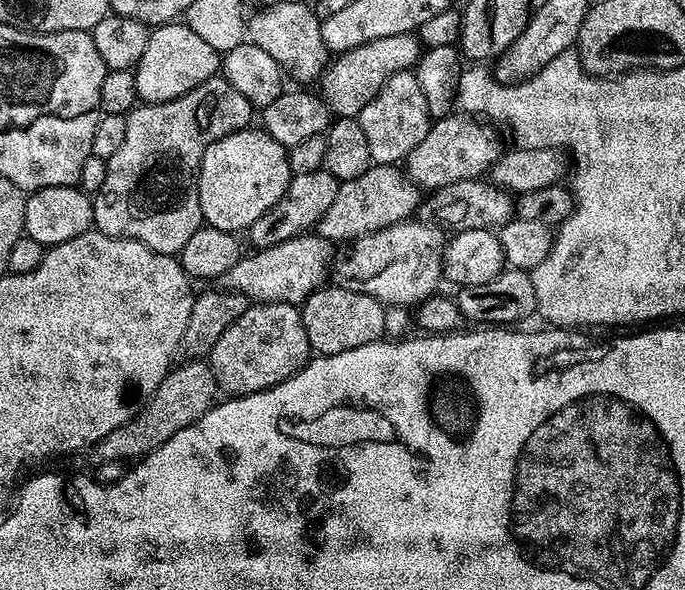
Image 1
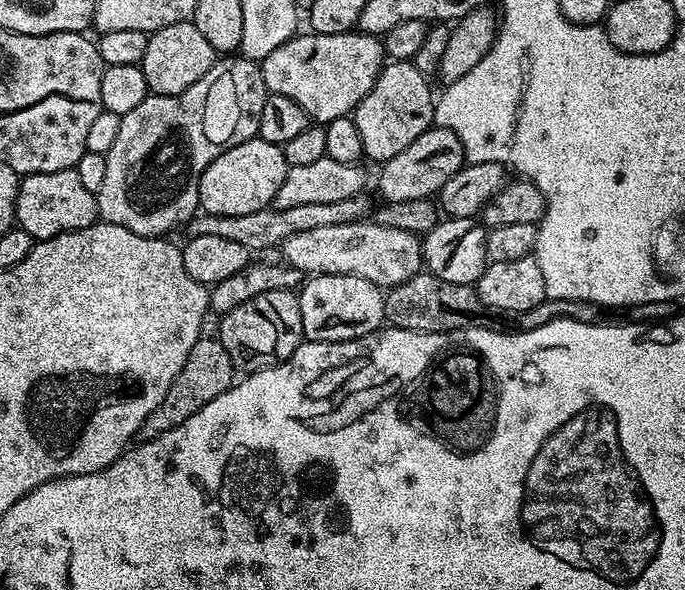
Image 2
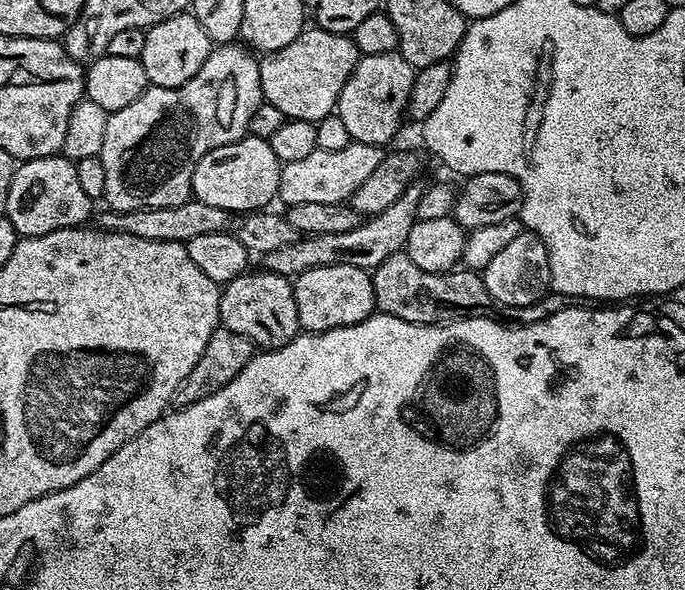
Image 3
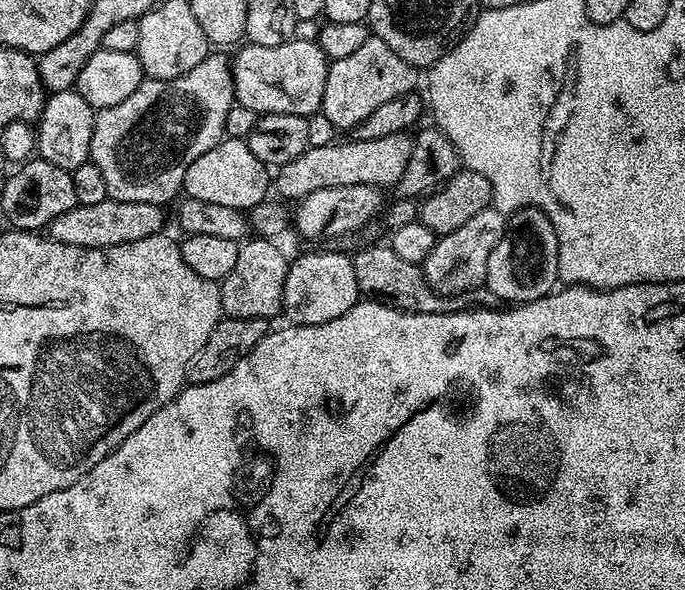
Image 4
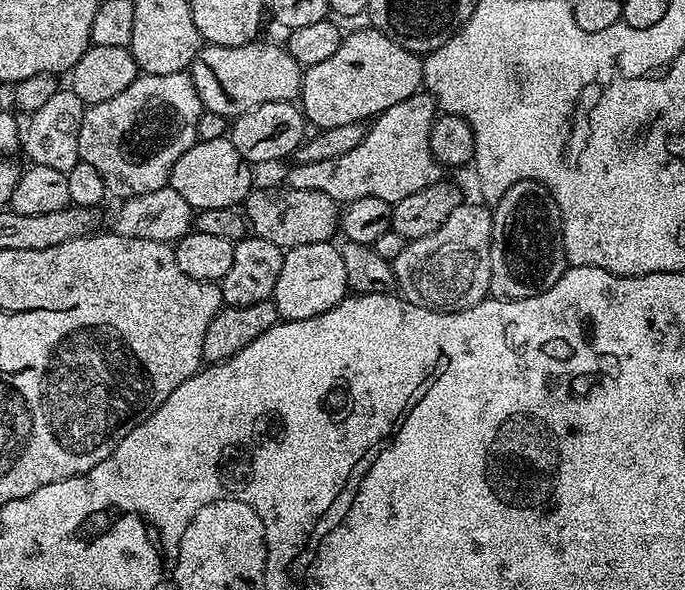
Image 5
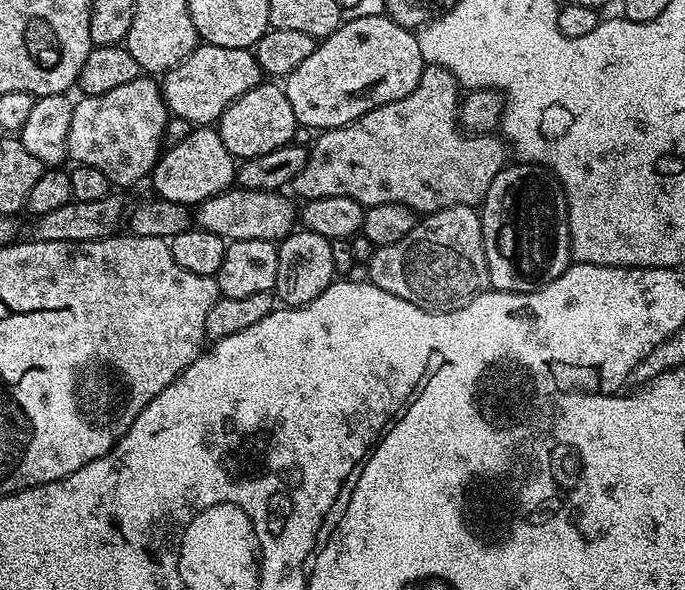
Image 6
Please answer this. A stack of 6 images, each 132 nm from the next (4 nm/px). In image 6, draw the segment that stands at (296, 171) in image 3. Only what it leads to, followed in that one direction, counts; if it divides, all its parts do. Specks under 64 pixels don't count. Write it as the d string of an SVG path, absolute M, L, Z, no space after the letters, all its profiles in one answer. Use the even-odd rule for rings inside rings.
M436 64L427 65L422 74L422 78L418 82L418 86L414 86L414 90L410 90L410 94L406 94L406 98L398 98L398 102L390 102L386 106L378 106L374 110L362 114L354 122L350 122L346 126L338 126L337 128L329 128L321 131L310 145L306 166L302 166L302 170L293 178L290 185L291 191L294 190L298 195L304 196L303 199L305 201L341 196L342 198L354 198L357 202L365 206L394 202L395 204L406 205L407 208L411 208L412 211L417 214L437 212L443 208L462 206L463 204L479 205L484 199L486 190L490 190L490 182L494 182L494 178L497 174L509 163L510 152L506 147L505 141L501 139L499 135L469 134L460 127L458 117L460 115L461 99L462 86L456 81L454 74L450 70L439 68Z

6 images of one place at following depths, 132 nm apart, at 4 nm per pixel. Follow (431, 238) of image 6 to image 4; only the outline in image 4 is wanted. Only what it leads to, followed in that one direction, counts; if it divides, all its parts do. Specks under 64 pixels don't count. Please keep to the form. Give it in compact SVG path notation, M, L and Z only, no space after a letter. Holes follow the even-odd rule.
M490 206L474 214L474 218L458 226L458 230L450 230L450 234L439 237L422 265L426 282L440 296L460 296L463 292L473 292L481 287L490 254L494 254L494 246L498 246L503 238L505 227L505 213Z

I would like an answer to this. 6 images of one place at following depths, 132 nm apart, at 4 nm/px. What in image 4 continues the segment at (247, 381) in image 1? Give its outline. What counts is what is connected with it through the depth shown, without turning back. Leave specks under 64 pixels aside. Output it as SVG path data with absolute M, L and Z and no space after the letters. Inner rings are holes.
M248 238L240 244L238 259L234 262L234 267L230 269L230 274L219 281L220 297L222 298L222 313L225 317L234 318L262 318L271 321L272 316L280 316L282 312L282 290L286 282L288 273L289 257L284 257L284 252L279 248L279 243L268 238Z

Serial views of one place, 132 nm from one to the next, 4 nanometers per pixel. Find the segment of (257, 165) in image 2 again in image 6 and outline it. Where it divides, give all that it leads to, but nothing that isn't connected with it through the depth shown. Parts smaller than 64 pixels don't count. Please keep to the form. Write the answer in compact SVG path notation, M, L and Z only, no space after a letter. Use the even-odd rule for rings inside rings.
M196 126L188 138L183 138L161 155L152 170L150 183L156 187L155 195L159 199L195 206L233 187L237 167L237 161L230 150L226 150L219 131L212 126Z

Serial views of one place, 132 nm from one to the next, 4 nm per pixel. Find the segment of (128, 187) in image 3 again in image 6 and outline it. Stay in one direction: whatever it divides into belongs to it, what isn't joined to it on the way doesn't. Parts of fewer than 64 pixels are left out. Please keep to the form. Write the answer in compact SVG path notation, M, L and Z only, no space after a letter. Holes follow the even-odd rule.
M142 74L134 82L126 82L126 86L117 86L106 94L81 95L79 99L72 105L69 157L76 164L102 170L112 186L136 184L143 176L151 177L162 155L164 131L170 117L159 83Z

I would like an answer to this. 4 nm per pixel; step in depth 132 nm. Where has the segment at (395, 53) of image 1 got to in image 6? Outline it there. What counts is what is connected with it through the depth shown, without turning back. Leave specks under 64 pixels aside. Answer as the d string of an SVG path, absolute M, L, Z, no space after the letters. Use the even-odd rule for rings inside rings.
M200 42L181 64L163 73L159 86L173 117L188 119L193 126L208 126L219 121L221 114L246 90L254 90L260 83L262 73L255 51Z

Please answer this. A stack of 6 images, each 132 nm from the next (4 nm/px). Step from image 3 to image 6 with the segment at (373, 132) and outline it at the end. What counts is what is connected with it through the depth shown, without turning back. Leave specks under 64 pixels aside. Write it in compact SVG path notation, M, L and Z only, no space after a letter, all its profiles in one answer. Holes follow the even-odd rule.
M386 14L363 16L353 20L344 20L334 34L323 37L317 43L314 54L304 59L283 81L282 87L286 98L290 98L290 107L294 110L297 125L304 125L313 130L327 130L346 126L362 114L398 98L406 98L422 78L425 70L422 50L418 46L418 35L413 29L398 26Z

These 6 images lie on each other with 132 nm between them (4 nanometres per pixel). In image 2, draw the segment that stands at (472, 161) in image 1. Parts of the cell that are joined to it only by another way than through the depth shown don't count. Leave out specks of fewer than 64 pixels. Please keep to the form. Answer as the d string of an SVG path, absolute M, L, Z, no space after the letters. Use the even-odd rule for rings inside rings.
M427 128L402 154L394 154L394 158L383 161L379 165L380 177L376 180L376 188L380 191L380 200L384 202L414 202L414 198L432 198L455 172L463 168L466 161L462 142L450 130Z

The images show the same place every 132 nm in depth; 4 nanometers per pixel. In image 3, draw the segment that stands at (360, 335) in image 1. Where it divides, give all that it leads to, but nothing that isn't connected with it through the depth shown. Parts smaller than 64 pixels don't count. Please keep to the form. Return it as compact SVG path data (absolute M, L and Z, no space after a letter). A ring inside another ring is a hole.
M335 264L306 270L292 280L294 302L298 302L298 322L305 333L325 332L354 326L377 311L369 269Z

